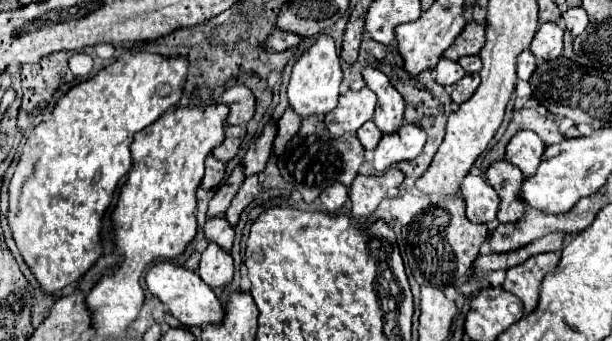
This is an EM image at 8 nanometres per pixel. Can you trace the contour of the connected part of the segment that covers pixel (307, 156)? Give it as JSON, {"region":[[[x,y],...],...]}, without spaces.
{"region":[[[312,116],[302,122],[298,136],[288,142],[284,154],[278,158],[278,168],[284,182],[296,188],[306,204],[312,204],[328,186],[336,182],[350,186],[358,176],[358,168],[362,166],[362,162],[364,162],[364,146],[356,136],[332,138],[326,132],[322,118]]]}

